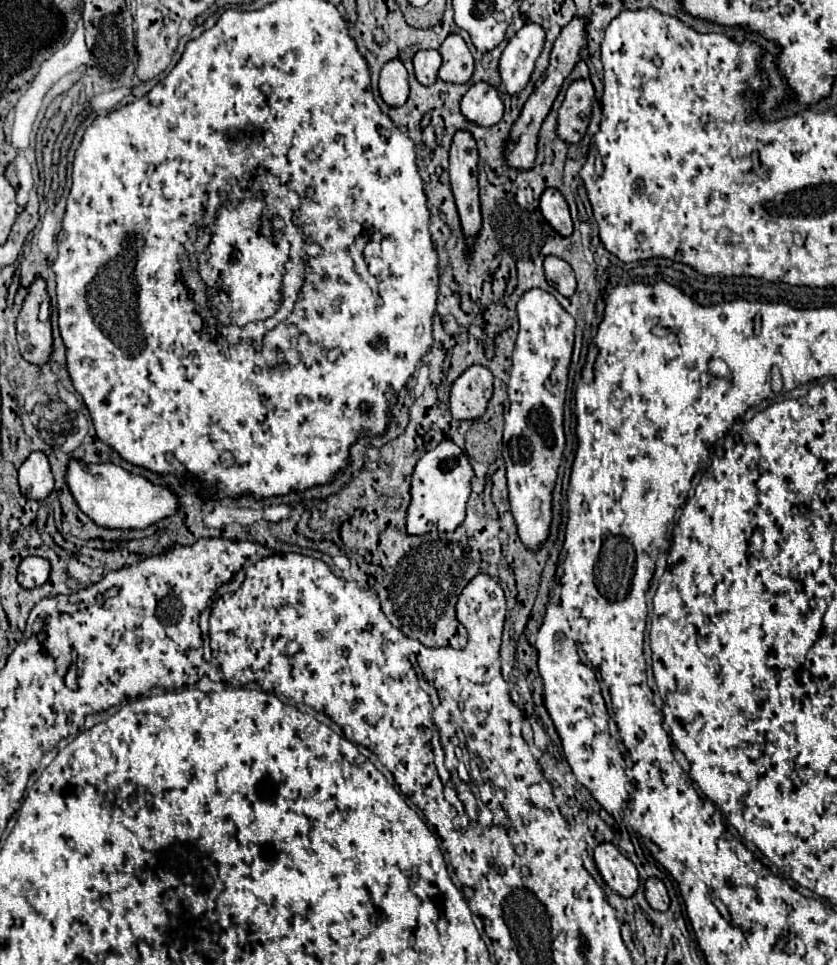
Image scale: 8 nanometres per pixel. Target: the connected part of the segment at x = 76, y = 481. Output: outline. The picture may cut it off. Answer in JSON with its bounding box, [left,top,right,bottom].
[66,460,178,530]

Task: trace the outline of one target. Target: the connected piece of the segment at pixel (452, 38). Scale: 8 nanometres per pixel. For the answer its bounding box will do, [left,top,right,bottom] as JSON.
[438,34,474,84]

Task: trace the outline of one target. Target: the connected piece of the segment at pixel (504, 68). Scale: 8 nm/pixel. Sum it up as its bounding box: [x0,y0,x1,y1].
[500,24,546,94]

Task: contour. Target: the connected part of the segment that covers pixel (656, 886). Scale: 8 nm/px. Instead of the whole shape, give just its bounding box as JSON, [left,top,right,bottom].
[646,878,670,912]

